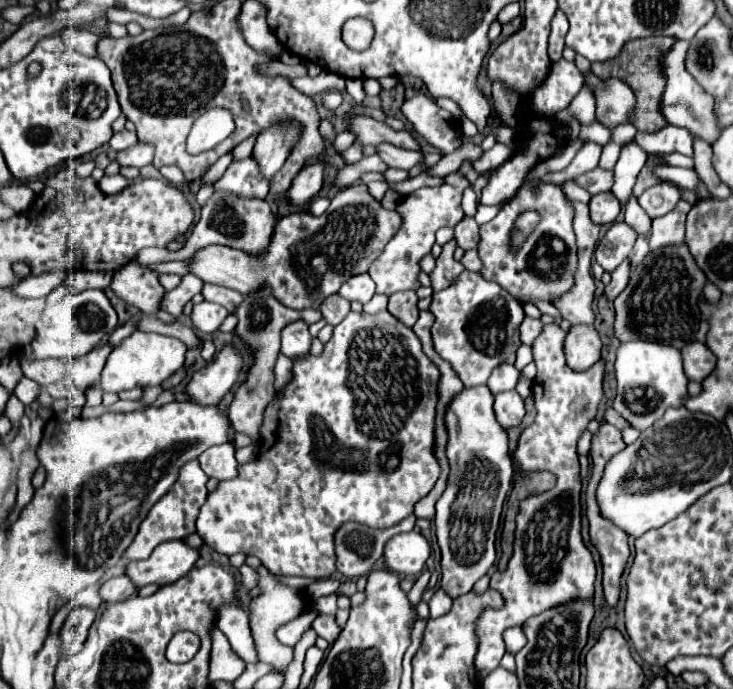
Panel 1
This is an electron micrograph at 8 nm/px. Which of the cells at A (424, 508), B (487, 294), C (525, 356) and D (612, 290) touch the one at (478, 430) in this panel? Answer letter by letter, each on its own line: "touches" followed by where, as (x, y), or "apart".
A: touches (438, 499)
B: touches (475, 386)
C: apart
D: apart

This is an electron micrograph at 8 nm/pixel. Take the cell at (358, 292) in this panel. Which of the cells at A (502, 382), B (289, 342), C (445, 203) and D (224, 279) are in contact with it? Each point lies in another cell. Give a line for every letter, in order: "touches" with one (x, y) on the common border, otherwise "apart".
A: apart
B: apart
C: touches (373, 281)
D: touches (349, 278)

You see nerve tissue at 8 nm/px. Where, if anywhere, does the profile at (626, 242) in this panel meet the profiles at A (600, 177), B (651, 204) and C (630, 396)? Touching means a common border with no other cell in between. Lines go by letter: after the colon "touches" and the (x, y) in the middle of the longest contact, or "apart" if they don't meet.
A: apart
B: apart
C: apart

